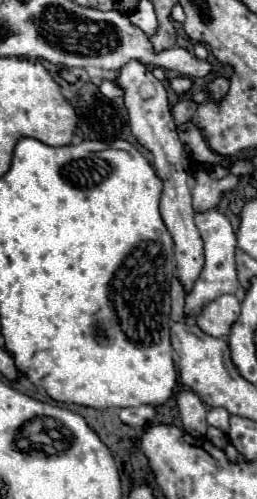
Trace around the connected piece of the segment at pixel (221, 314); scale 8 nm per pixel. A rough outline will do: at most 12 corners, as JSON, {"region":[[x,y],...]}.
{"region":[[237,295],[213,299],[195,317],[211,337],[227,337],[239,317]]}

